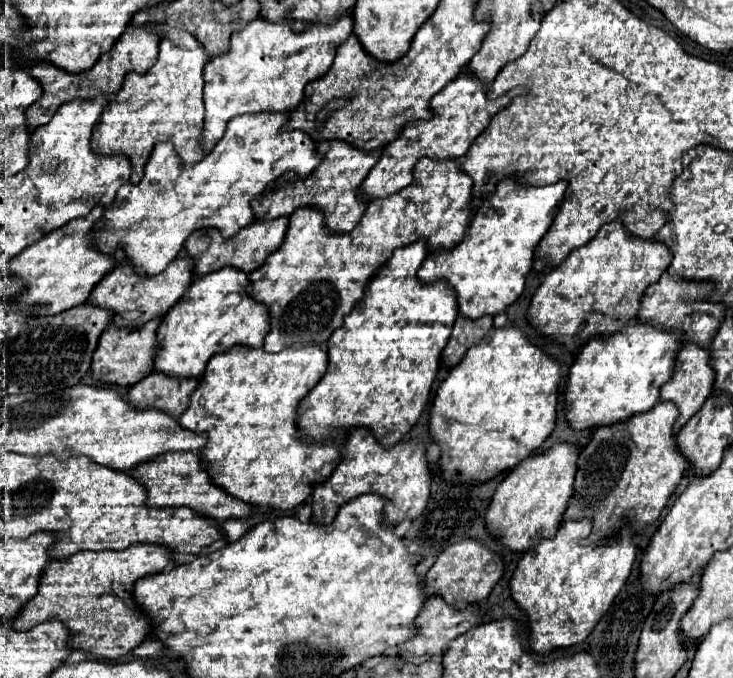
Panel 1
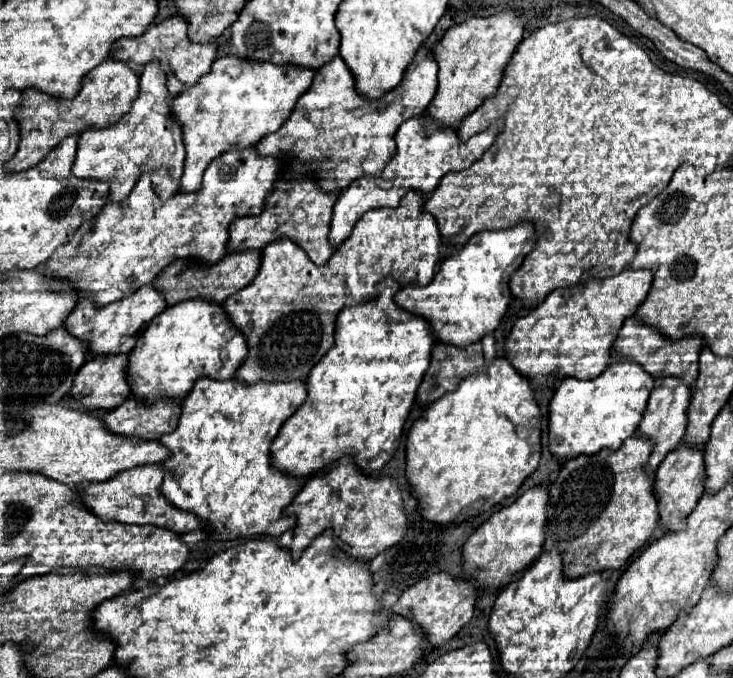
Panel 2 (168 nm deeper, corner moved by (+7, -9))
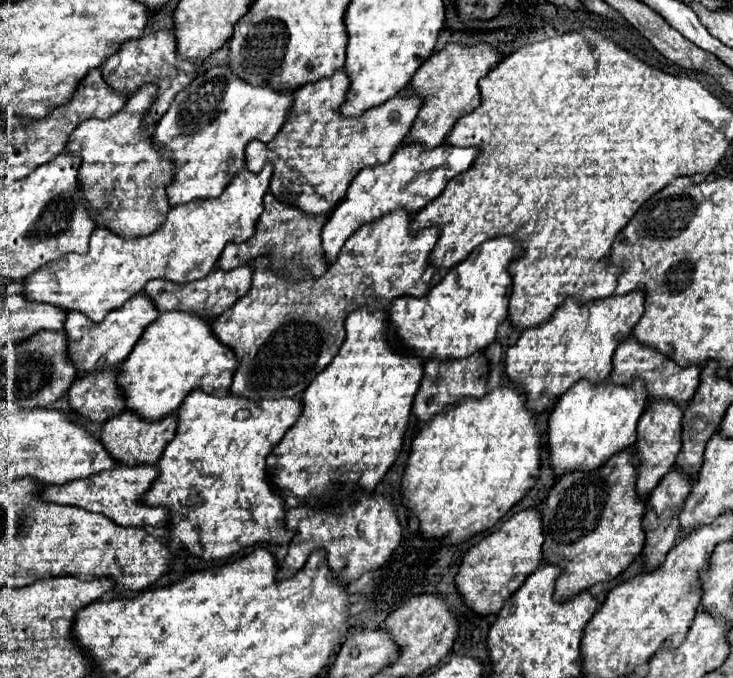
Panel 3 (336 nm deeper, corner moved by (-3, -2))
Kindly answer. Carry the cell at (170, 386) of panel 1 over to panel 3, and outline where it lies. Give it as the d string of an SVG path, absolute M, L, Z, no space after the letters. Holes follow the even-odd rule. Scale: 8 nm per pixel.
M125 410L119 416L115 416L103 424L103 432L101 432L99 440L107 448L109 456L115 458L119 464L127 464L127 466L149 464L149 466L153 466L161 458L169 440L175 436L175 430L177 430L175 414L169 414L167 418L163 418L159 422L147 422L139 416L135 416L133 412Z

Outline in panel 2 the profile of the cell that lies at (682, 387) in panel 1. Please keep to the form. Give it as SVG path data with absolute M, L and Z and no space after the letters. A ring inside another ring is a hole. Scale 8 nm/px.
M663 377L659 379L655 391L649 397L647 409L643 413L643 421L639 423L639 431L651 439L655 439L655 451L649 457L649 471L655 471L659 463L665 459L669 451L685 437L687 429L687 407L691 403L691 387L687 387L679 377Z

